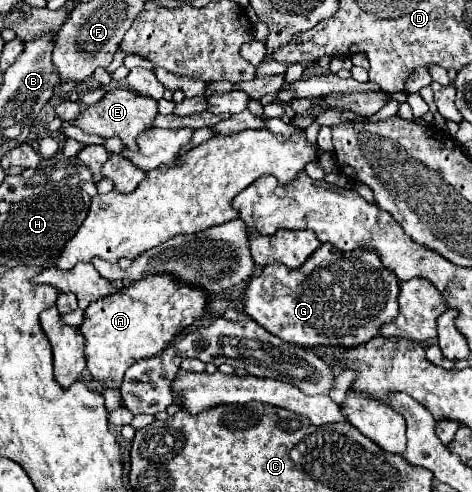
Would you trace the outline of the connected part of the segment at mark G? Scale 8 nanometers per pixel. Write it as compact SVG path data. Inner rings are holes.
M321 245L299 269L287 269L285 265L267 265L259 275L251 277L245 291L245 313L257 321L263 329L279 339L299 347L355 347L377 337L381 325L393 321L397 315L399 281L391 279L391 271L383 267L379 255L373 249L339 251L333 245Z

